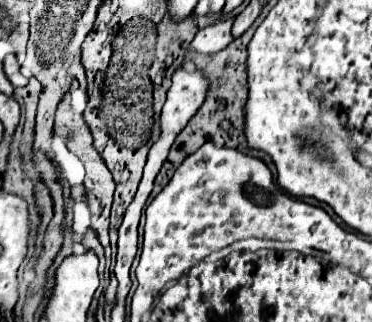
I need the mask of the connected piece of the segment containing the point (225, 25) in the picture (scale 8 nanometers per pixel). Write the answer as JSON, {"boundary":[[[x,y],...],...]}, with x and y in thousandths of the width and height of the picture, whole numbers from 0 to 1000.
{"boundary":[[[599,62],[599,68],[583,68],[573,81],[535,93],[530,112],[519,118],[508,155],[551,168],[551,174],[594,161],[621,130],[621,75],[626,75],[626,62]]]}

